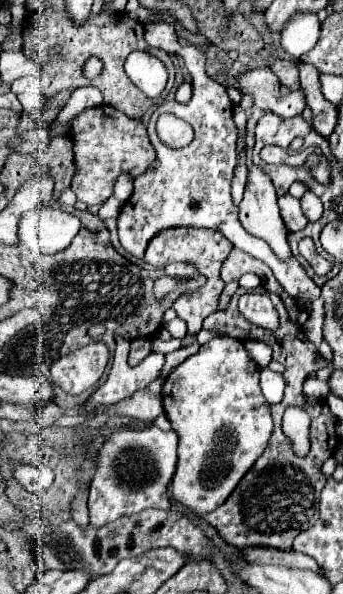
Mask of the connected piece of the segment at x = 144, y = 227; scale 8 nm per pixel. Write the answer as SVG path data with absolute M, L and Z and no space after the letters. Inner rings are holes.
M185 45L181 47L179 55L183 57L185 67L189 69L193 77L191 81L193 95L187 103L179 103L175 99L161 103L149 119L147 133L149 133L151 145L155 147L155 161L147 167L145 173L135 177L133 195L129 197L129 201L125 201L125 209L121 209L117 217L117 231L119 231L121 245L125 247L125 251L143 259L149 239L157 235L157 231L163 231L165 227L177 227L177 225L187 227L189 225L189 227L217 229L237 249L267 263L275 279L281 283L281 287L291 297L295 297L297 301L317 299L319 287L305 273L305 269L297 263L297 259L279 261L265 241L249 235L243 229L237 217L237 205L231 199L231 177L233 177L233 169L237 163L237 127L233 123L233 103L227 95L225 85L213 81L205 73L205 65L203 65L205 57L199 47ZM161 113L173 113L193 127L195 137L187 147L171 149L157 137L155 123Z

